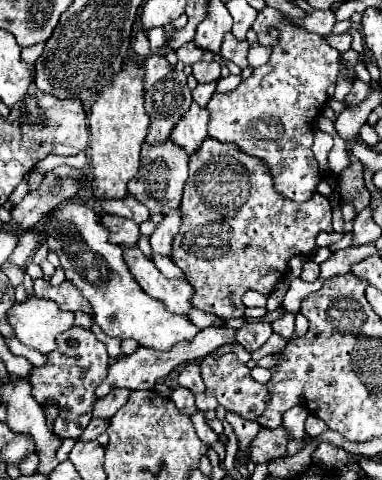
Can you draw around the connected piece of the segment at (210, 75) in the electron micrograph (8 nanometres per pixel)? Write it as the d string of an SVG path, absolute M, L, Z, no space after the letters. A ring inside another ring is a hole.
M215 61L193 65L193 77L195 77L199 83L213 83L213 81L217 81L217 79L221 77L219 71L221 71L221 65L215 63Z

